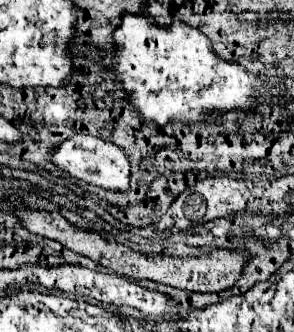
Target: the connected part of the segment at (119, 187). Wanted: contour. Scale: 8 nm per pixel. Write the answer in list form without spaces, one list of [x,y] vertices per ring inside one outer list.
[[[76,133],[70,139],[62,141],[60,145],[52,147],[48,151],[48,159],[60,171],[64,171],[80,181],[84,179],[86,183],[98,185],[98,187],[114,191],[114,193],[128,193],[128,189],[130,189],[130,163],[126,159],[124,151],[120,147],[116,147],[114,143],[104,141],[100,137]]]

